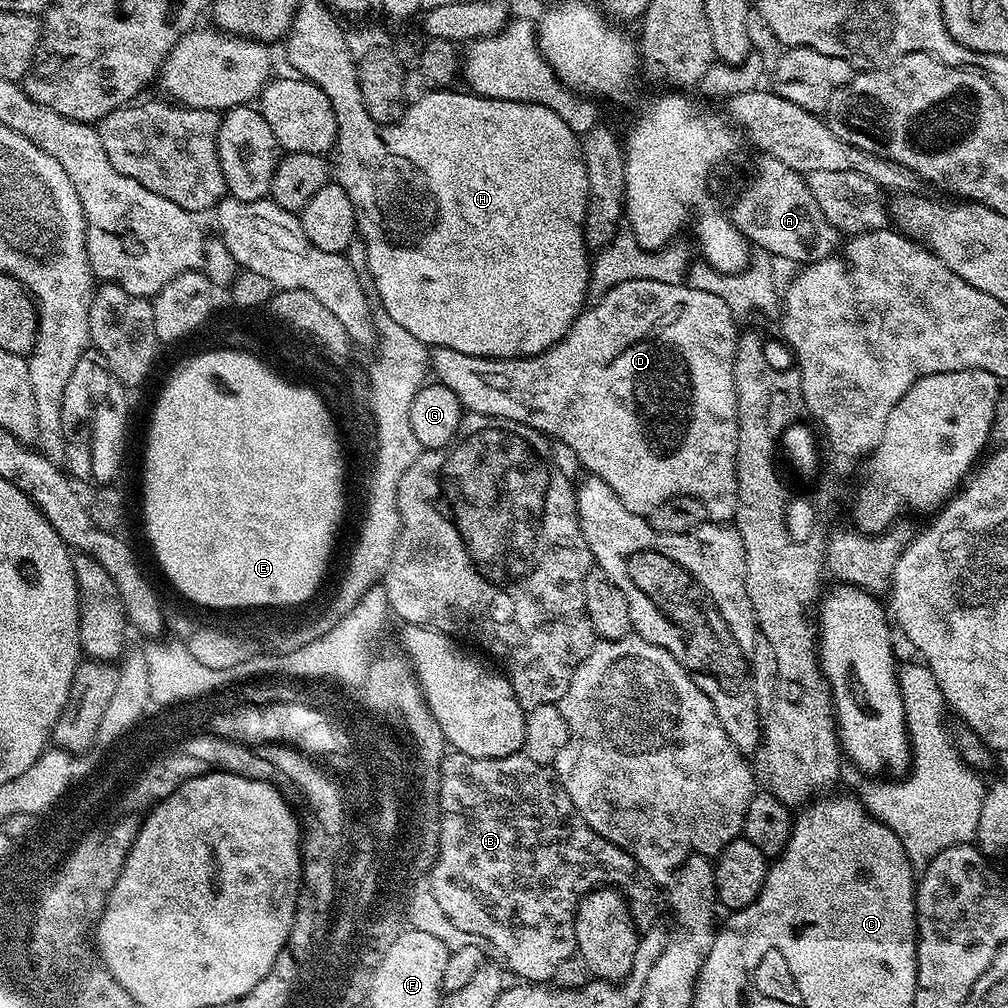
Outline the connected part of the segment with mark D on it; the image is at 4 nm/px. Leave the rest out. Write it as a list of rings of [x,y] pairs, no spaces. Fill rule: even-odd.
[[[631,280],[614,286],[598,304],[585,307],[570,326],[568,333],[554,346],[536,356],[515,356],[509,360],[493,356],[475,356],[462,354],[462,350],[433,347],[430,352],[430,372],[439,383],[445,384],[454,394],[458,394],[458,402],[468,412],[486,414],[494,418],[506,418],[543,434],[552,440],[566,442],[578,454],[585,473],[597,476],[634,514],[647,517],[654,506],[662,506],[675,496],[692,496],[704,506],[707,519],[712,522],[728,522],[733,519],[738,504],[738,482],[736,481],[736,447],[738,446],[738,406],[735,404],[734,358],[738,337],[736,330],[737,317],[730,306],[703,290],[694,290],[681,282],[667,284],[653,280]]]

